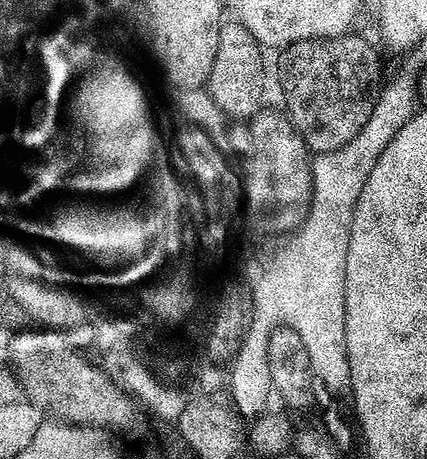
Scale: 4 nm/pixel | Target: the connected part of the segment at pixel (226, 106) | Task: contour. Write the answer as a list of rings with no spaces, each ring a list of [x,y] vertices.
[[[221,23],[218,34],[218,54],[208,75],[206,90],[225,116],[236,120],[248,120],[260,108],[264,100],[264,56],[262,45],[244,23]]]

